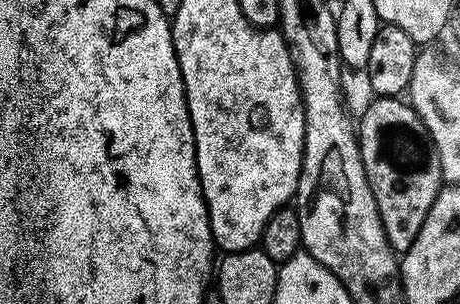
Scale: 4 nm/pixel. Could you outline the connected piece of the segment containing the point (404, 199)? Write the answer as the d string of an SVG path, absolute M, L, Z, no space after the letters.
M374 97L374 102L359 114L357 126L357 142L361 146L363 168L367 172L367 180L371 184L371 192L375 196L375 204L379 208L379 220L383 220L383 232L387 232L387 240L398 255L403 255L415 244L419 230L427 218L427 212L435 203L435 198L443 187L439 152L435 152L435 144L423 124L423 120L413 111L404 97Z

